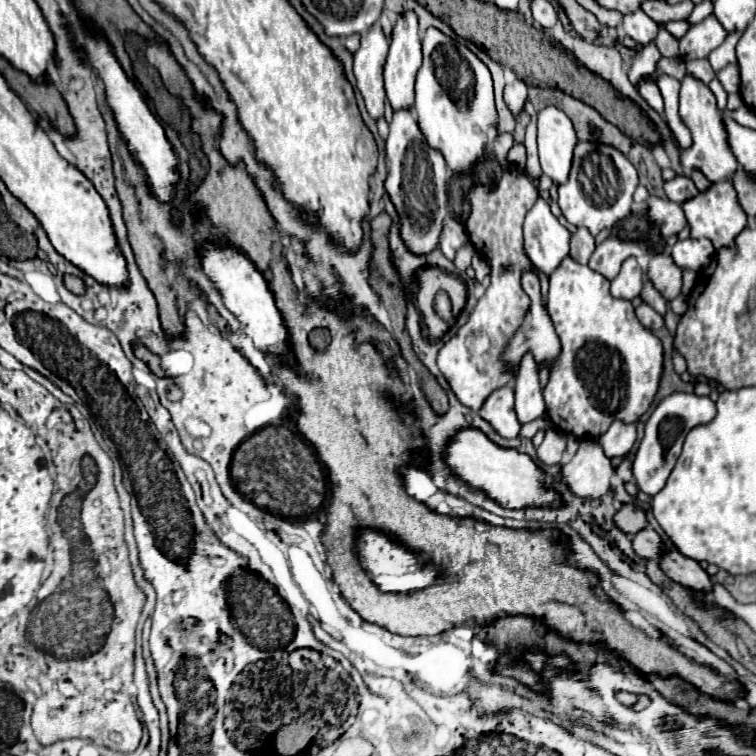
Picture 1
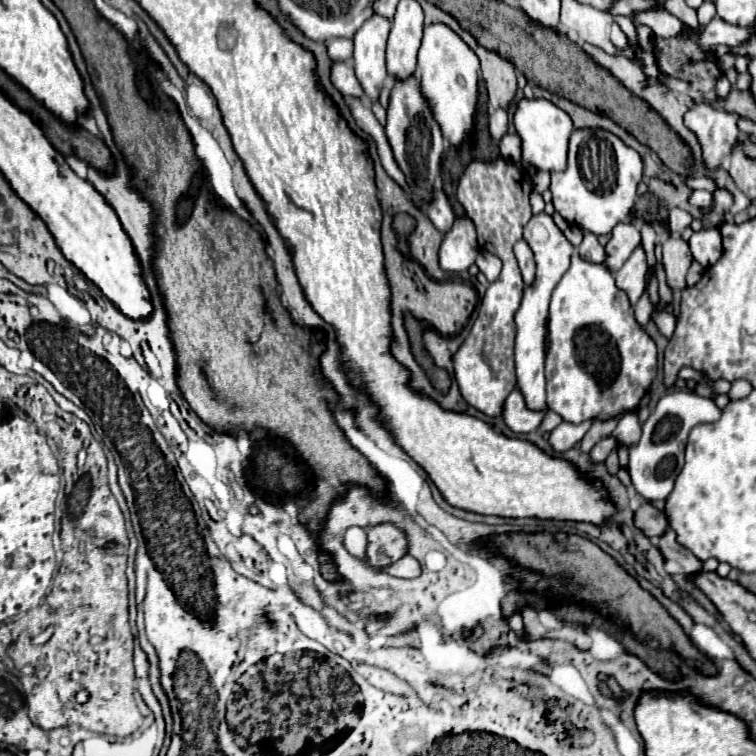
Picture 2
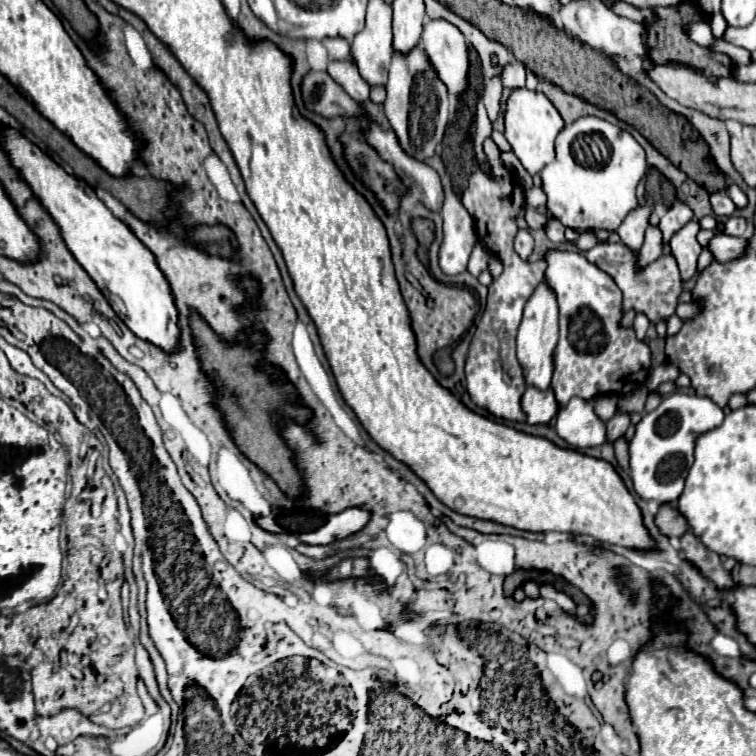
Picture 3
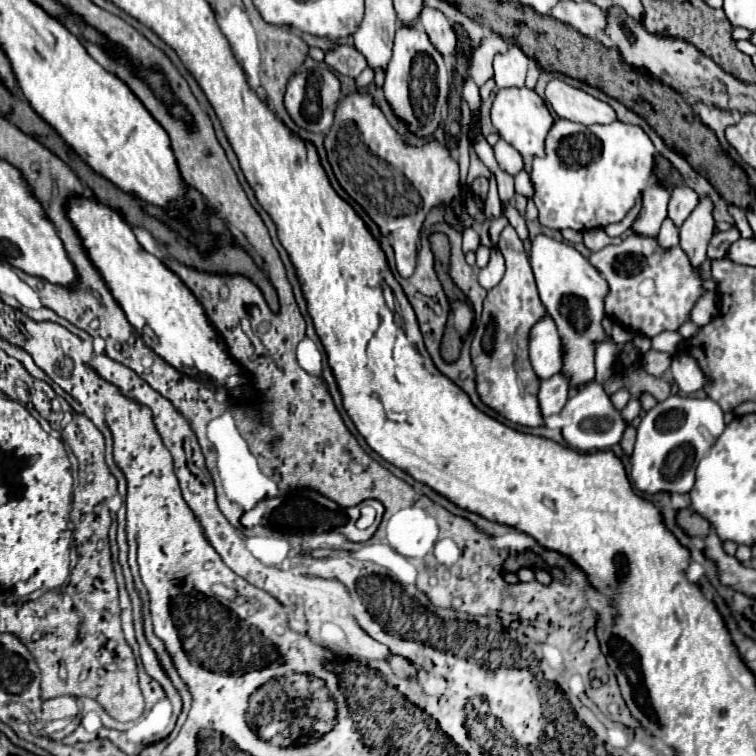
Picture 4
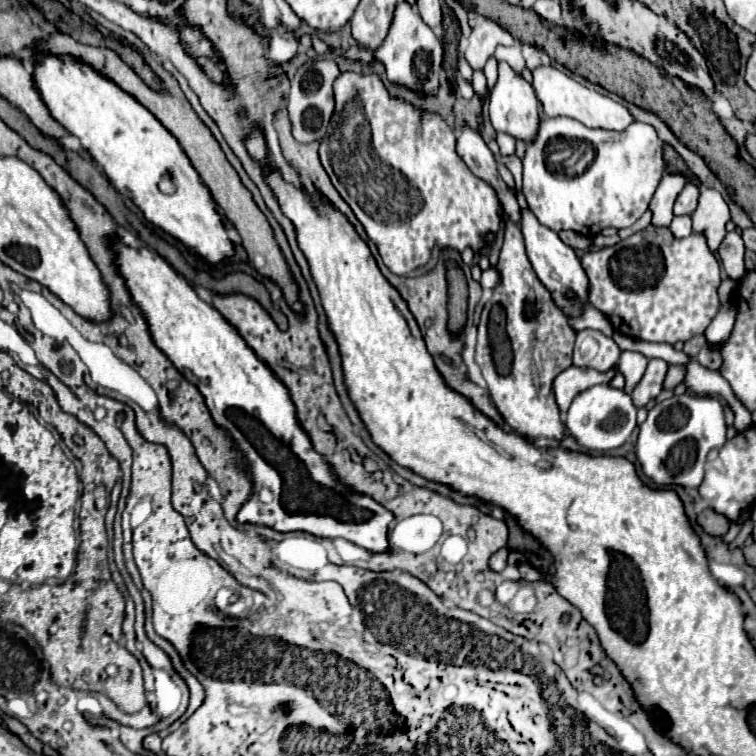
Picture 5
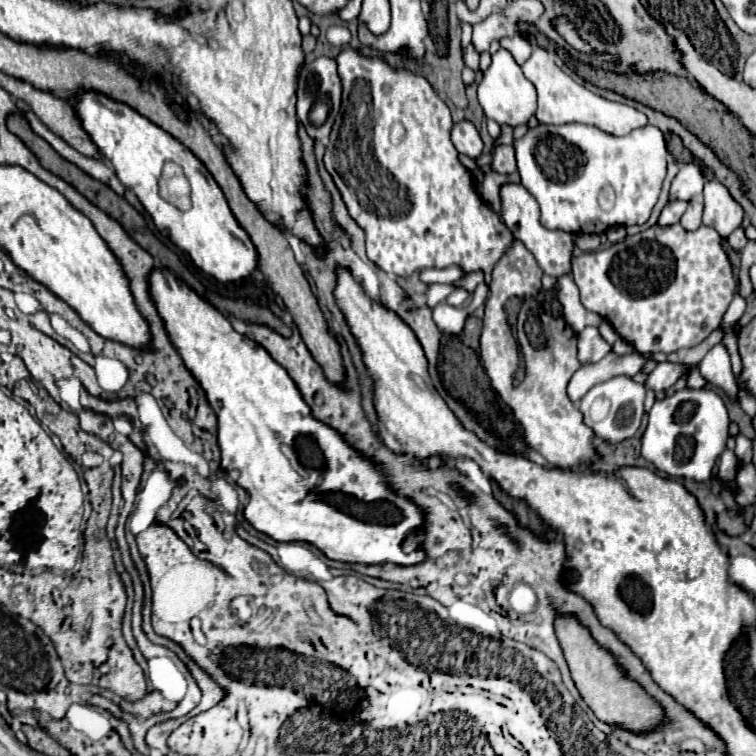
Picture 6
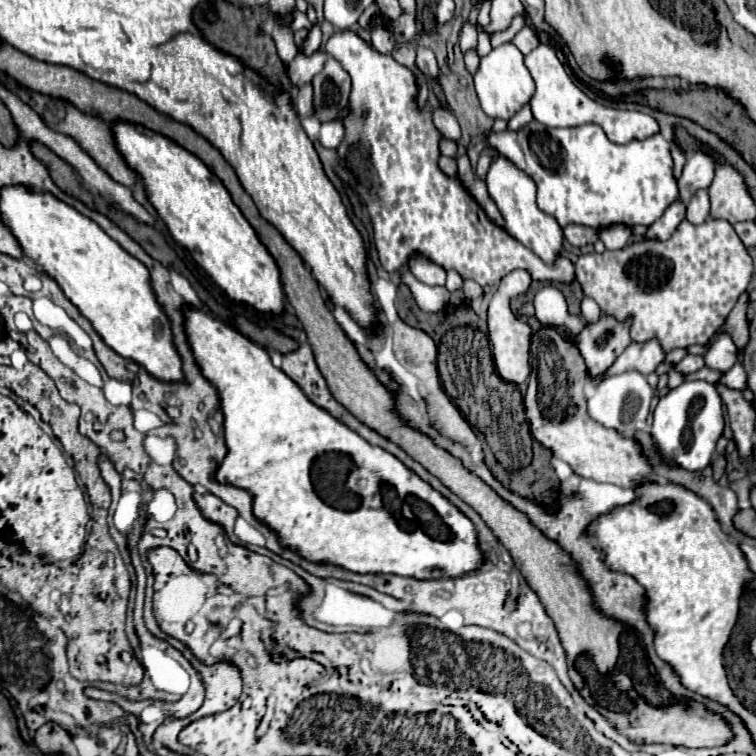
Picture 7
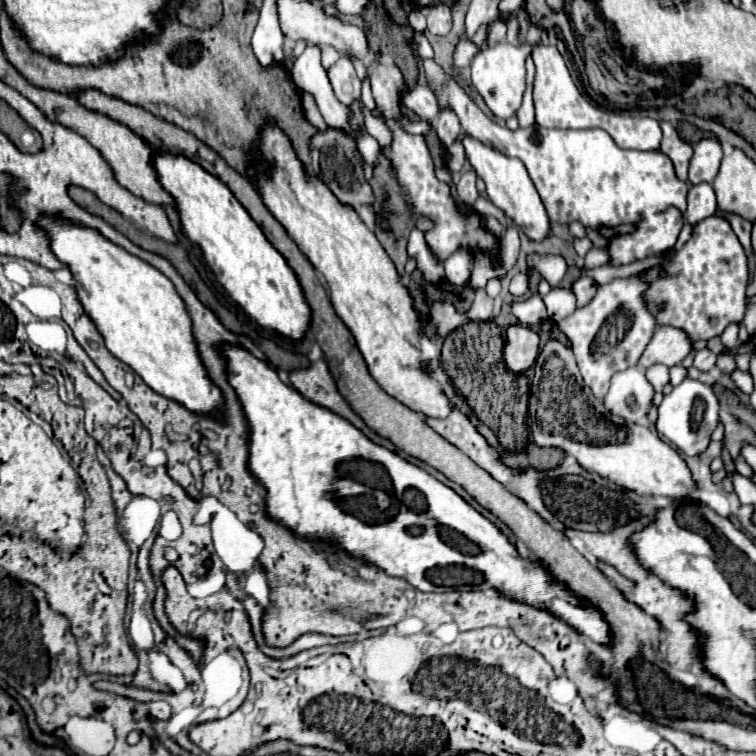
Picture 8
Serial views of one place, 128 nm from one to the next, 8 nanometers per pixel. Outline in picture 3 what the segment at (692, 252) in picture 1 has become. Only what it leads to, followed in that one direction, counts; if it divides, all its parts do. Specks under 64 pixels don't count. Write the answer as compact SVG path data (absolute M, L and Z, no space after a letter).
M716 232L708 242L708 250L716 262L728 262L728 260L740 256L740 252L744 252L744 248L746 248L744 238L734 238L724 232Z

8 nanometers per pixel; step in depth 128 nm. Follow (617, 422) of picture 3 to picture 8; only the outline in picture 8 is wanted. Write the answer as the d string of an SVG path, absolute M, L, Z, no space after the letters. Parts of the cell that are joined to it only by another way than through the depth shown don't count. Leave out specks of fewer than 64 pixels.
M702 348L702 350L698 350L696 354L694 354L694 368L698 368L698 370L712 370L714 368L714 364L716 364L716 354L714 352L710 352L708 348Z

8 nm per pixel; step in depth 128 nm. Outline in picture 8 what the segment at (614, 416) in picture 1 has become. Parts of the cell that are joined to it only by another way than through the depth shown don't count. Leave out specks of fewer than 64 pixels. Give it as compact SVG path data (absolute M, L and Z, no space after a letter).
M466 136L462 140L462 144L466 148L466 156L468 156L472 168L486 182L486 194L488 194L490 202L496 208L500 208L514 222L514 226L518 226L530 240L542 242L550 234L550 220L544 212L544 204L534 188L534 182L532 182L526 166L516 158L504 156L502 152L496 152L494 148L480 144L472 136Z

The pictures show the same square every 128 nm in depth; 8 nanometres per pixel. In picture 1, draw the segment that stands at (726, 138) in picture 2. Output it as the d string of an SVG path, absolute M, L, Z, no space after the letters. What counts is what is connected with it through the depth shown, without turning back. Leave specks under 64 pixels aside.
M686 74L682 78L682 88L679 93L679 109L680 119L692 134L692 148L690 150L680 150L680 164L684 172L690 172L690 168L700 168L704 172L704 176L710 182L724 182L730 180L732 174L738 170L738 162L732 156L732 152L728 152L728 140L724 136L724 124L720 124L720 116L722 112L716 106L716 98L712 94L712 90L708 88L708 84L704 84L702 80Z

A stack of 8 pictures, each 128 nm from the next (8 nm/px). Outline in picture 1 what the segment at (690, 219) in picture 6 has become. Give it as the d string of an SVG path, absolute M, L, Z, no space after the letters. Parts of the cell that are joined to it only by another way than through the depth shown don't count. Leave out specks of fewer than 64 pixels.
M628 258L622 264L620 274L610 282L610 294L614 298L622 298L622 300L632 300L634 296L640 294L644 284L644 276L642 276L642 268L638 266L636 258Z

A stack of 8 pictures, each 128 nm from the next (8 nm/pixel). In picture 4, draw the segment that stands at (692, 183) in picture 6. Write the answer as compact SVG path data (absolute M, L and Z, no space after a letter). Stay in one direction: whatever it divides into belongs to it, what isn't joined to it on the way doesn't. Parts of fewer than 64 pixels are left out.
M652 184L650 188L646 188L644 198L642 198L642 210L636 216L636 220L632 222L630 230L638 236L654 238L656 232L660 230L660 224L666 218L668 196L670 196L670 192L660 184Z

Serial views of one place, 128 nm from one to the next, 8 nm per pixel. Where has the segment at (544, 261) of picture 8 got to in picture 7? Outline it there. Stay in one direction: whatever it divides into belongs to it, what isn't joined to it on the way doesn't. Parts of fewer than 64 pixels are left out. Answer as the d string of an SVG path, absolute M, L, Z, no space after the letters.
M350 30L334 34L326 44L326 52L342 64L342 68L350 74L352 80L350 112L342 118L344 138L336 148L338 164L340 168L350 170L354 174L356 194L358 182L366 182L368 198L364 200L364 208L374 226L374 246L384 270L398 272L402 266L408 264L414 254L418 254L442 266L444 270L456 270L462 278L470 278L480 286L496 286L502 276L516 268L528 270L532 280L540 282L574 282L574 264L568 258L558 258L554 266L544 264L532 250L524 248L504 228L496 226L486 216L478 202L466 192L458 176L446 176L440 170L438 158L442 134L432 122L432 108L428 104L424 108L418 108L418 84L410 68L398 64L392 54L380 54L372 50L362 38L358 38Z

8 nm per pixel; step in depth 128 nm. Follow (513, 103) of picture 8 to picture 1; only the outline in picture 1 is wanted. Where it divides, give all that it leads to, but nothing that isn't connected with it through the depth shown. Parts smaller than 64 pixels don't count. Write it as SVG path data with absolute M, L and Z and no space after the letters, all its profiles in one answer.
M544 108L544 112L538 112L540 166L554 184L564 184L568 180L576 142L576 132L564 112L558 108Z

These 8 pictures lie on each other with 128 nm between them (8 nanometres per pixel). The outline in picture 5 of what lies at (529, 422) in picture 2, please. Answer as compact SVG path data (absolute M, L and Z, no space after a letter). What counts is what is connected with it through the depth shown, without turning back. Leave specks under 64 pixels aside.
M570 366L562 370L552 382L552 390L554 390L556 404L560 408L560 414L564 416L564 412L568 410L568 404L572 404L574 396L580 394L584 388L590 388L596 384L608 384L614 378L614 374L616 370L602 374L594 368L578 368L578 366Z

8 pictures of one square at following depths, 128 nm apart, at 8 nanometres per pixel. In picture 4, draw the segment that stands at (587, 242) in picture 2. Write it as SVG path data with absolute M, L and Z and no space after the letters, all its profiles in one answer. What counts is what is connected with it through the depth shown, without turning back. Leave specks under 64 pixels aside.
M632 234L618 246L592 252L588 260L610 286L610 294L606 296L606 314L610 320L648 338L662 330L678 330L680 324L690 320L690 308L696 298L704 294L700 274L688 264L688 256L678 246L662 250L654 238Z

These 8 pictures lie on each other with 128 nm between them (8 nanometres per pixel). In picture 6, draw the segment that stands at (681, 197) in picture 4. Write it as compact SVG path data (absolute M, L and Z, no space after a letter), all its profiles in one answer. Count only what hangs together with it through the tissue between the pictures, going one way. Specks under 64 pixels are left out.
M674 200L674 202L668 202L668 204L664 206L664 210L660 212L658 224L660 224L660 226L668 226L668 224L678 222L678 220L680 220L680 216L684 214L686 206L688 206L688 202L684 202L684 200Z

